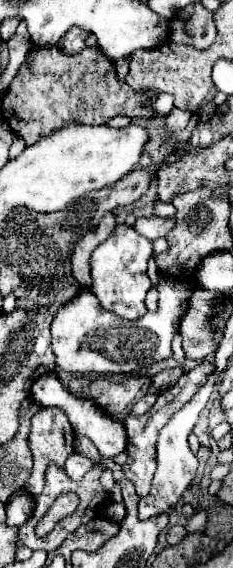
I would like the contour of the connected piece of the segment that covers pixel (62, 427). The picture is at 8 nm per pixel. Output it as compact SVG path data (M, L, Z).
M41 407L41 411L37 411L37 415L31 419L31 433L29 433L29 447L33 453L35 467L33 467L33 475L31 475L29 483L25 485L25 489L31 495L41 495L41 491L45 487L45 471L49 465L63 467L67 457L73 453L73 441L75 441L75 431L73 431L65 411L61 411L57 407Z

